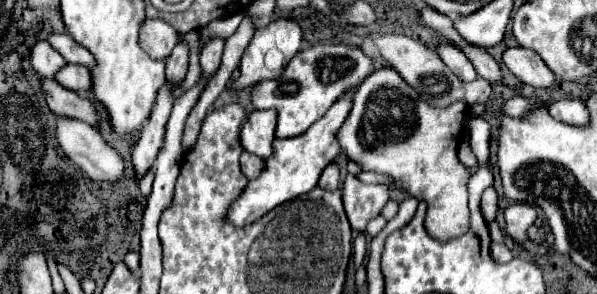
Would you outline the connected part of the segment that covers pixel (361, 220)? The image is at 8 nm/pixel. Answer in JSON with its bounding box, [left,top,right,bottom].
[342,174,390,232]

